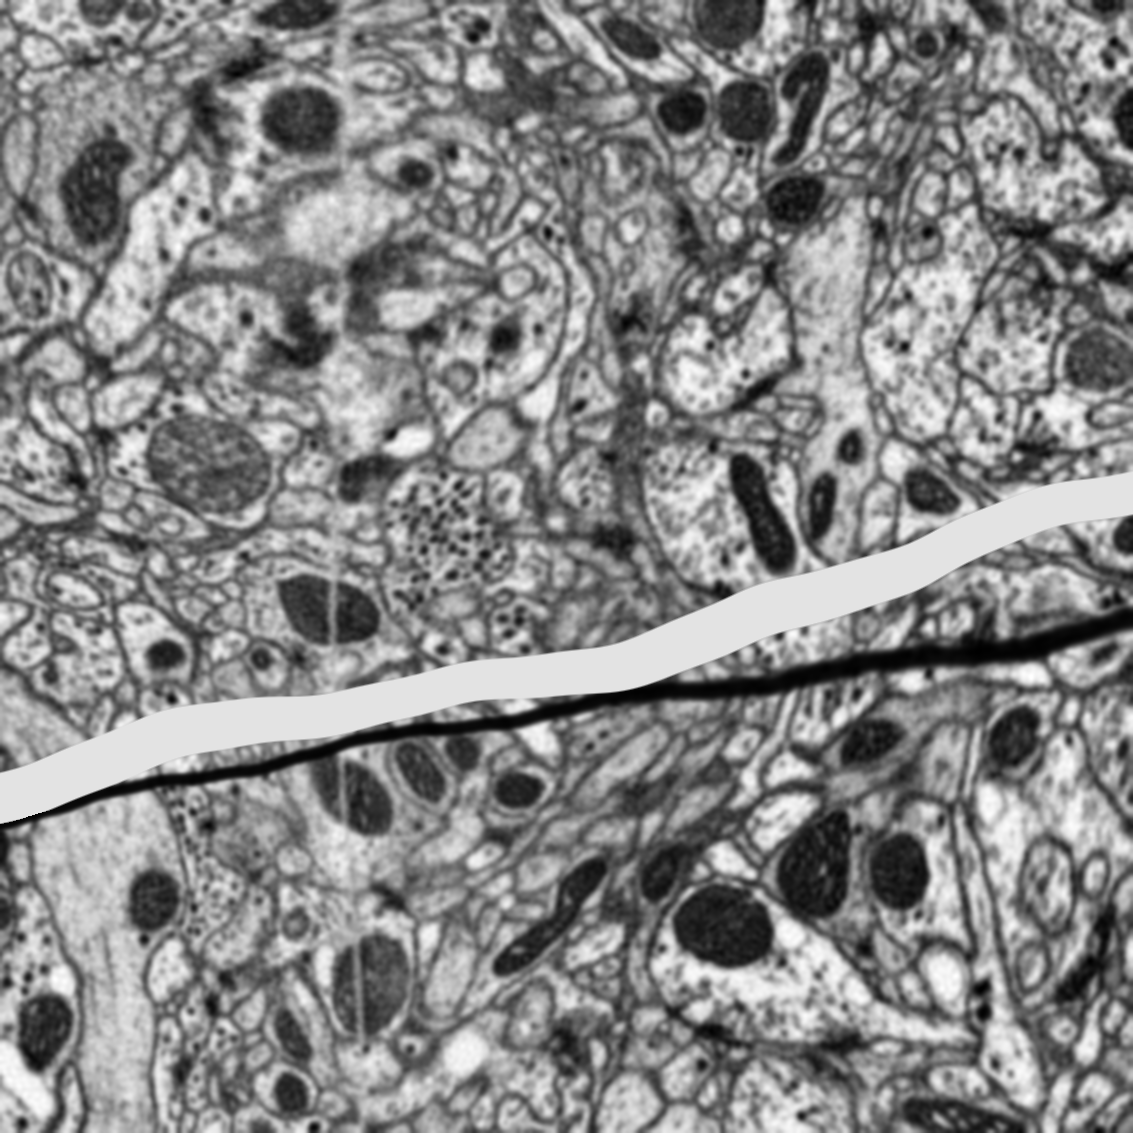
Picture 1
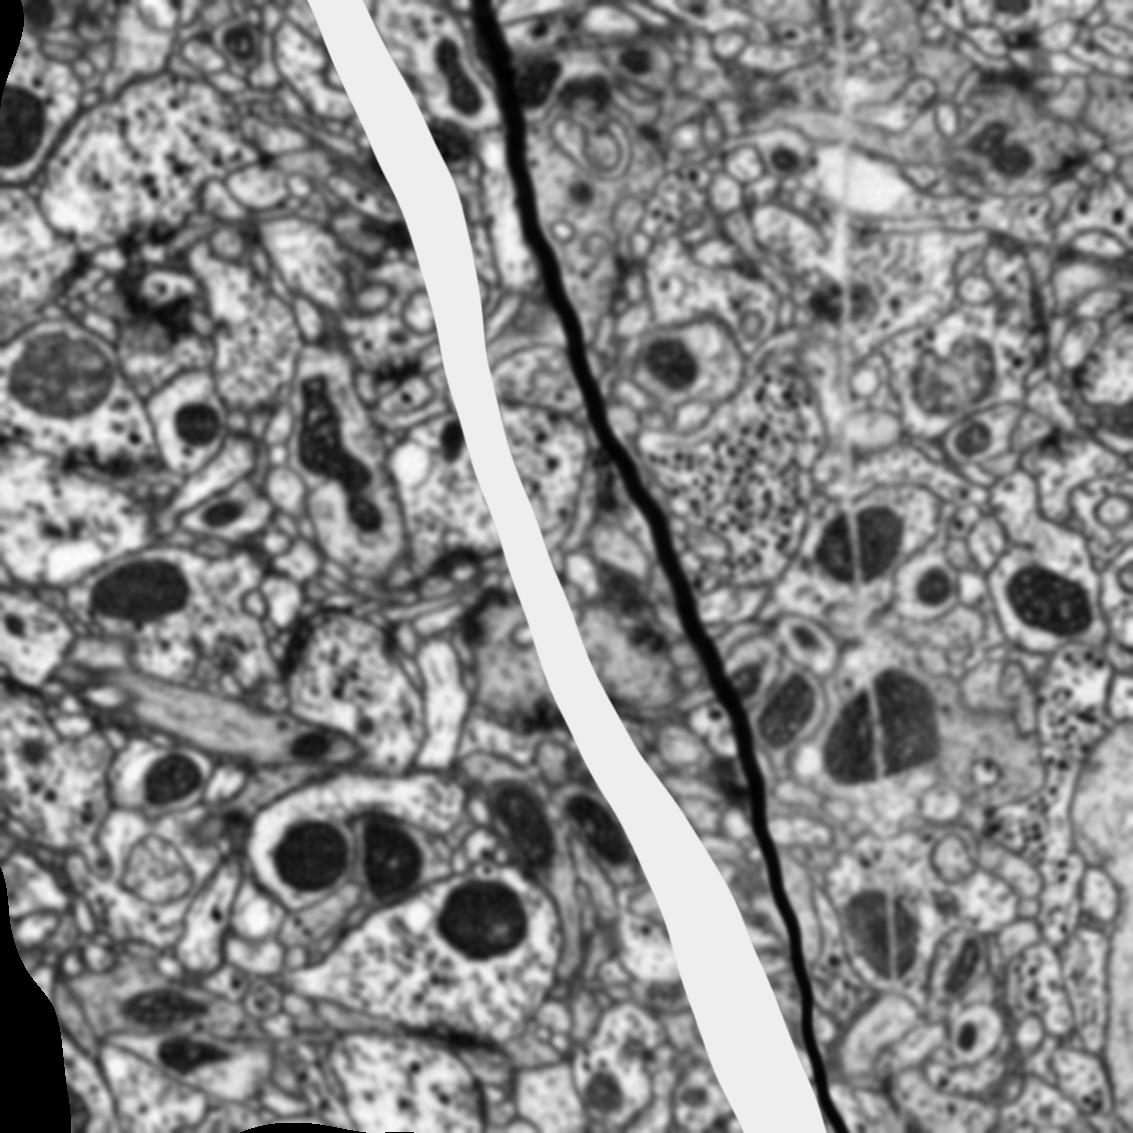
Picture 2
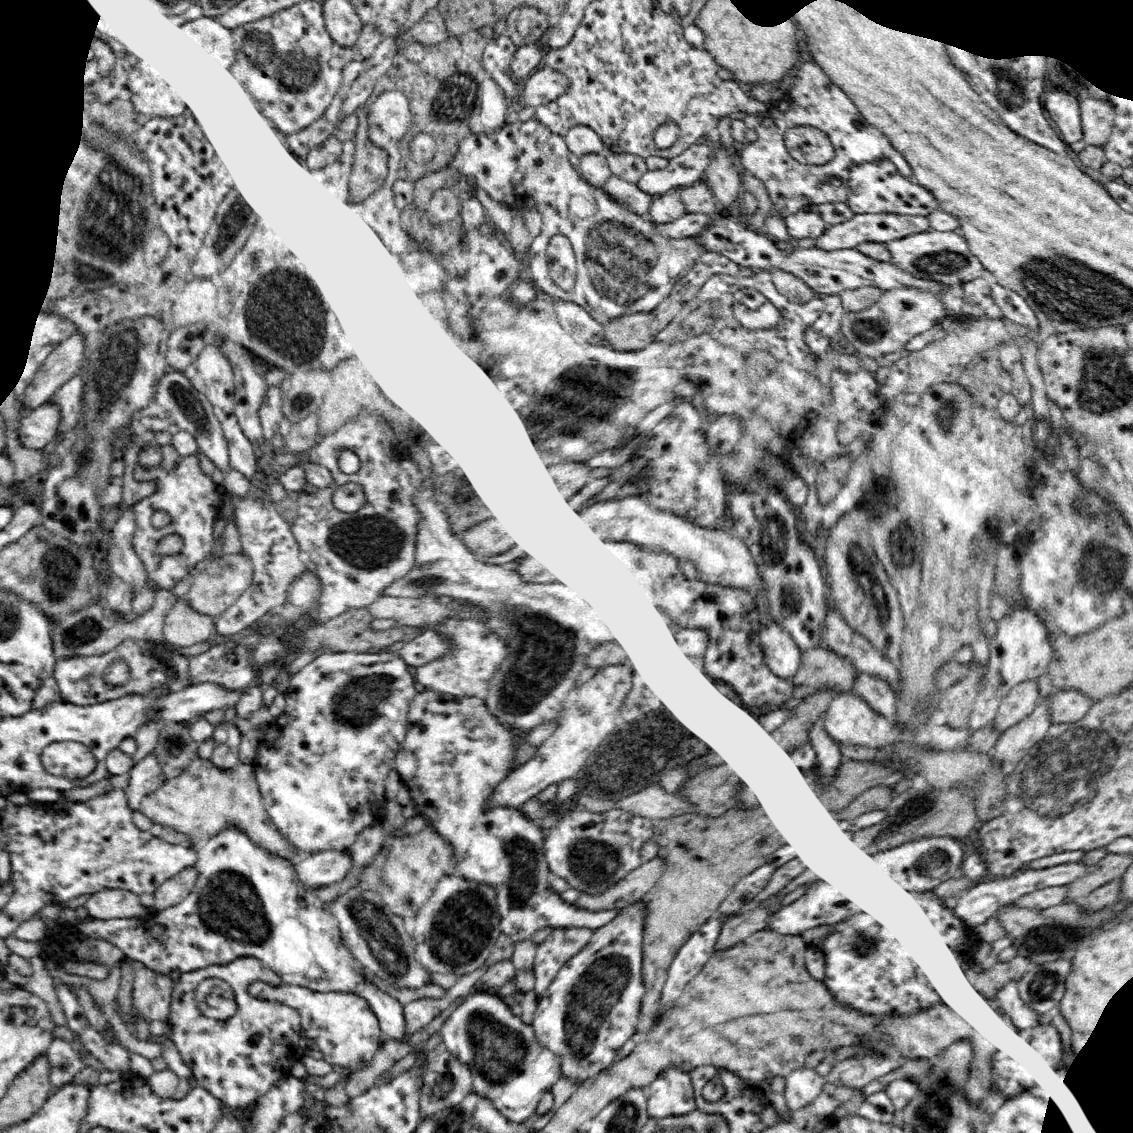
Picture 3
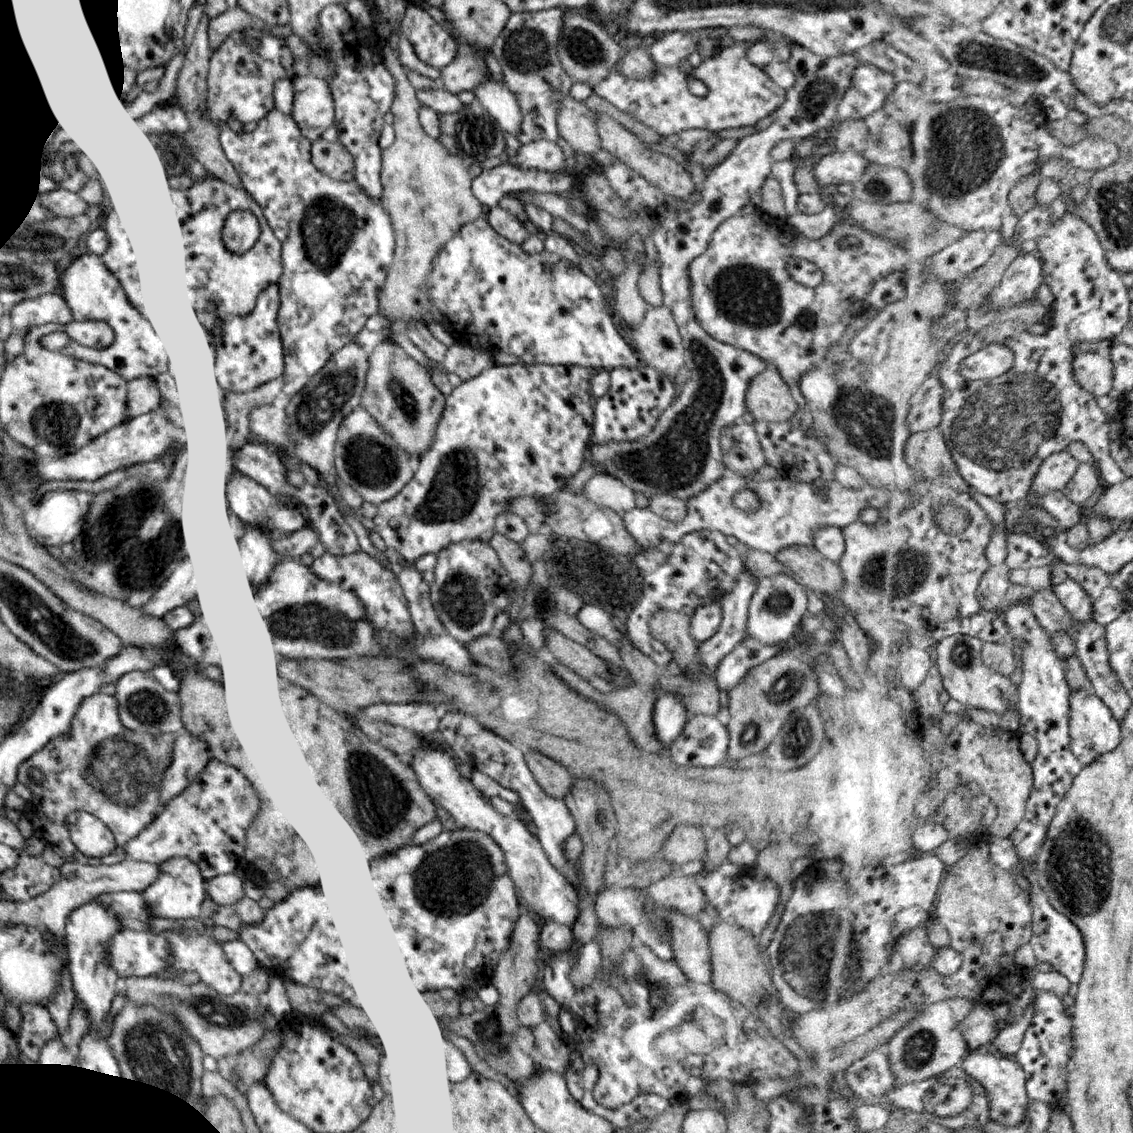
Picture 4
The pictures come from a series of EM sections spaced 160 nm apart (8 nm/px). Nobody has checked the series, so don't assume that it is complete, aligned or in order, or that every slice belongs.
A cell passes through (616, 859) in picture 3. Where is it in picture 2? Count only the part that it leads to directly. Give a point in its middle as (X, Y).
(444, 700)

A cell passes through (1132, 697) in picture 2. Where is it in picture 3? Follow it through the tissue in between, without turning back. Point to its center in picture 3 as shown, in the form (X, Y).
(937, 256)

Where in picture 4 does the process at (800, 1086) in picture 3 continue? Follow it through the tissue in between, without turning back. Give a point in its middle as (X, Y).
(225, 889)

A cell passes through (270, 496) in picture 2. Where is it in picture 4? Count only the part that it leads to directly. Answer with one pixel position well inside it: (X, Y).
(365, 459)

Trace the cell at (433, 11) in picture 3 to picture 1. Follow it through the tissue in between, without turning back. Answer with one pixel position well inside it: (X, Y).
(18, 147)

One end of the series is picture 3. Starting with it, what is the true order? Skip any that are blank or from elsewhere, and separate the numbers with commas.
3, 4, 1, 2

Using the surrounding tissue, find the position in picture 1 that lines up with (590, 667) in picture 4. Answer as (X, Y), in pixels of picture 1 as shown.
(650, 735)

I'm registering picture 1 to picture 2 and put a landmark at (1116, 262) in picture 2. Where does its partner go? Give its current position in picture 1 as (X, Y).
(18, 357)

